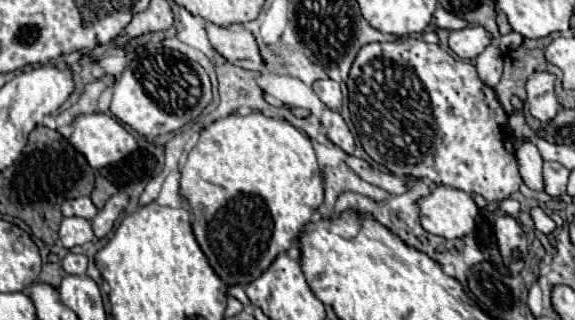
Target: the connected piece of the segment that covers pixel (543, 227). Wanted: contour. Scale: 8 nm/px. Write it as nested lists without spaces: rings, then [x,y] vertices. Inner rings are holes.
[[[531,207],[531,217],[533,217],[533,221],[535,221],[535,229],[539,229],[541,233],[549,235],[549,233],[555,229],[555,223],[543,213],[541,207]]]

